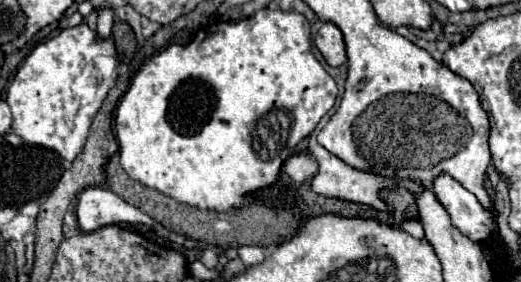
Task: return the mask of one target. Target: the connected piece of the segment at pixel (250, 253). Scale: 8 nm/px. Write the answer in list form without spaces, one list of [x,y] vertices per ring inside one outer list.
[[[241,246],[239,258],[243,260],[245,266],[257,266],[265,260],[265,250],[259,248],[259,246]]]

